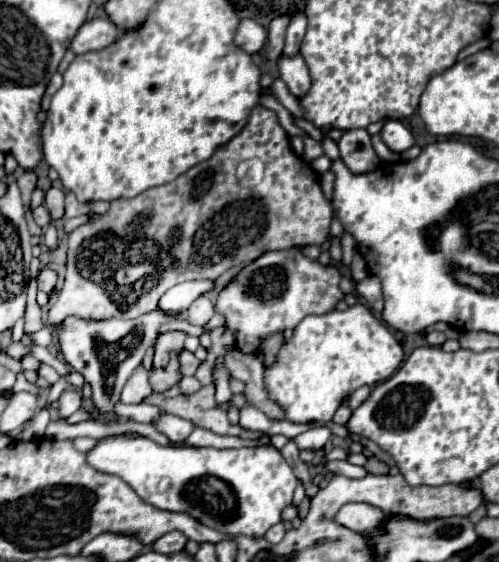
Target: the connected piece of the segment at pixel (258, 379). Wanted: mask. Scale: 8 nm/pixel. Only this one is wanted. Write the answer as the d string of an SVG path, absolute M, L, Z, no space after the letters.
M231 350L229 354L225 354L223 362L231 372L231 376L245 384L245 398L251 404L255 404L273 420L285 418L285 412L281 412L281 408L277 408L277 404L273 404L267 398L269 394L265 392L265 386L263 386L263 360L259 352L245 354L241 350Z

